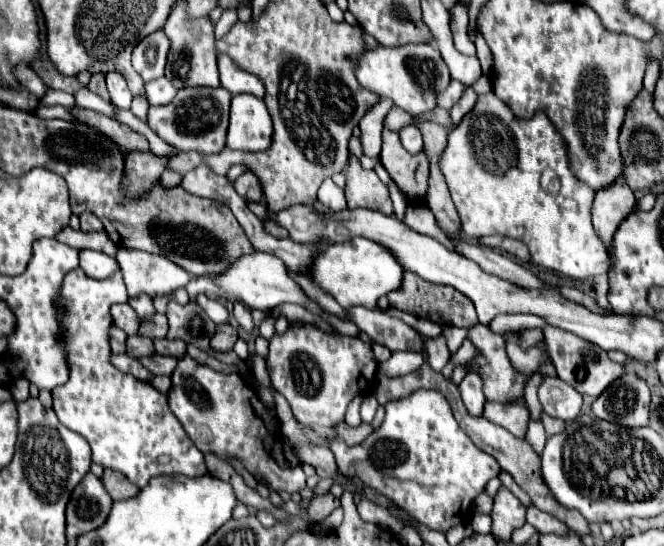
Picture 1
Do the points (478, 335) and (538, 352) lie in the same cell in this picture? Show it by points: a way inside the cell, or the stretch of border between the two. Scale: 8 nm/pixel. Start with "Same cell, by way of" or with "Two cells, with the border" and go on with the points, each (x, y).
Two cells, with the border (502, 334), (507, 341), (507, 354), (513, 366), (516, 366), (517, 370), (520, 370), (522, 373), (531, 375)

